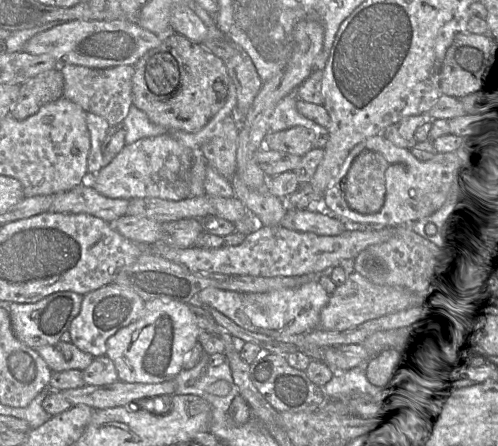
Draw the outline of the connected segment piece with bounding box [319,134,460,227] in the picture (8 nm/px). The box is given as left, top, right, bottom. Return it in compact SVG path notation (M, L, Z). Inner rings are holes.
M383 134L367 138L357 144L348 154L340 166L337 175L330 181L322 201L319 204L322 208L331 212L335 217L343 221L365 225L385 225L398 227L410 223L436 212L445 203L451 186L458 173L460 160L460 147L453 152L437 152L431 160L418 160L409 149L394 145ZM363 150L371 150L381 153L388 163L385 171L385 200L382 208L377 213L360 214L352 210L342 192L342 181L345 178L352 162Z

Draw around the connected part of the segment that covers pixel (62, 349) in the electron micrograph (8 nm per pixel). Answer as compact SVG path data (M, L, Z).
M62 341L54 345L38 347L36 350L53 372L71 369L83 371L95 358L90 353L80 350L73 343Z

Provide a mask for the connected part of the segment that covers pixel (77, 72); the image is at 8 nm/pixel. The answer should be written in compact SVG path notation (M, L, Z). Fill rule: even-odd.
M75 64L60 65L63 74L63 97L81 106L87 113L104 118L110 126L123 125L132 105L132 65L119 65L108 68L90 68Z

